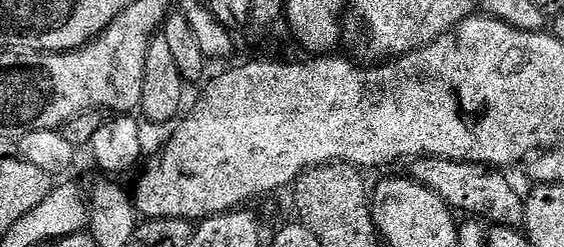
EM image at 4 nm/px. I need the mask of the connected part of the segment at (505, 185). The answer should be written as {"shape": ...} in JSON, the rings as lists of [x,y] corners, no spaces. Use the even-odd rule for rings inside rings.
{"shape":[[[436,156],[420,157],[413,163],[411,176],[438,192],[457,212],[469,211],[472,217],[486,215],[496,227],[523,228],[525,196],[516,192],[515,185],[503,175],[503,170],[482,163],[457,163],[455,159],[439,159]]]}

